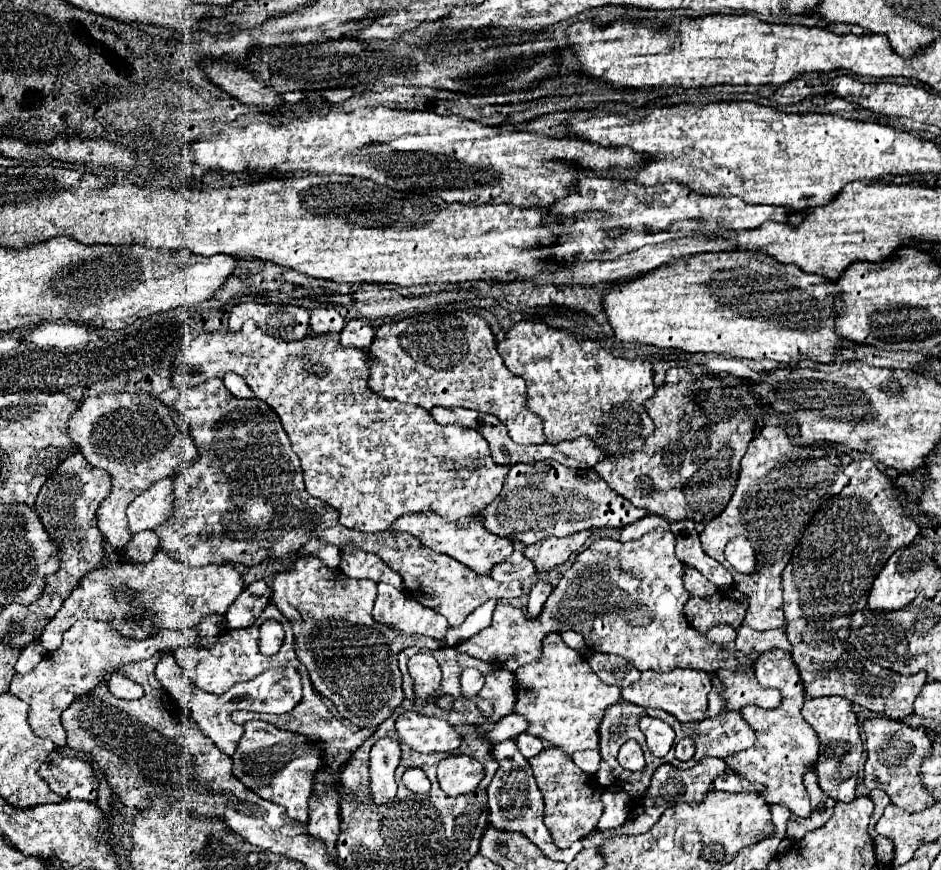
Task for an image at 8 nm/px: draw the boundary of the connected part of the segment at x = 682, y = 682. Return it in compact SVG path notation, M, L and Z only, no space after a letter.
M652 670L642 672L642 678L626 688L620 688L622 700L642 706L642 708L660 708L670 712L678 722L700 722L706 718L708 692L710 692L710 674L696 670L672 670L666 674L654 674Z

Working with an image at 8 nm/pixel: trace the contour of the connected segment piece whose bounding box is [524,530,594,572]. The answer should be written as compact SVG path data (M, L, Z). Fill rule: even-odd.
M582 530L564 538L544 538L532 546L526 546L524 554L528 560L534 562L536 572L550 572L552 568L564 564L570 554L578 552L592 536L592 530Z

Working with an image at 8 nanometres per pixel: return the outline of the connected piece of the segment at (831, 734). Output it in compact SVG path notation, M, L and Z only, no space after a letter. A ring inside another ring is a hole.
M822 696L822 698L814 698L814 700L806 700L804 708L802 708L802 716L816 730L816 734L820 738L816 774L818 774L818 784L820 784L822 792L834 800L852 802L856 798L854 784L856 784L856 776L858 776L858 764L860 764L864 751L854 706L842 696Z

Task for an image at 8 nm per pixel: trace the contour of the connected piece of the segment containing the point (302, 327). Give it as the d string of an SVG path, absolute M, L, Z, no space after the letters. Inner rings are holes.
M242 302L232 308L228 330L240 330L246 320L254 320L266 334L282 340L298 340L308 334L310 314L302 306L292 304L258 304Z

